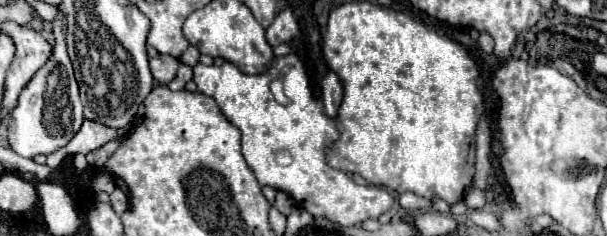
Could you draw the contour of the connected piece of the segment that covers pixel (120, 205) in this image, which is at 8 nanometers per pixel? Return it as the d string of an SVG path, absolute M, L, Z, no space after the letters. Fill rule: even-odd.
M114 189L114 193L110 195L110 203L112 203L112 207L114 207L114 211L118 215L122 215L129 208L130 205L128 202L129 198L124 195L122 189Z

